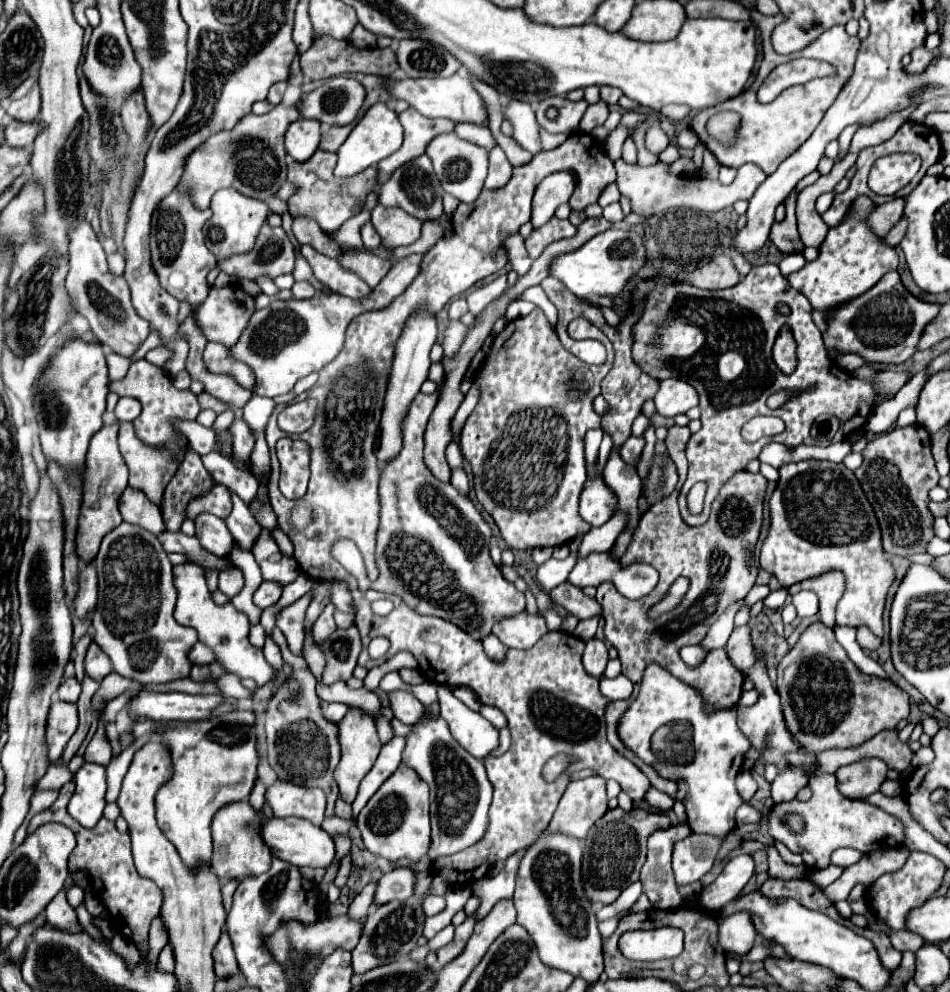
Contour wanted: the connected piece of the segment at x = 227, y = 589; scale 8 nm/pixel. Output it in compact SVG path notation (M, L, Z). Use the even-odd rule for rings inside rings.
M235 569L235 573L221 573L219 575L219 591L225 593L229 599L239 595L243 585L245 585L245 579L239 569Z

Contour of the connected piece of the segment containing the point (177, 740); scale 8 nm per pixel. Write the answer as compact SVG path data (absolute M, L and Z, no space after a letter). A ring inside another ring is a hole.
M251 711L225 713L209 721L167 723L155 731L157 741L169 751L173 763L173 777L161 785L155 797L157 823L167 839L177 847L183 863L191 871L211 867L213 841L211 817L229 801L249 797L257 779L257 751L255 751L255 715Z

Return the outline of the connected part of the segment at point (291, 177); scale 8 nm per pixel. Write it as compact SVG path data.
M317 149L315 155L303 163L293 161L287 167L287 181L293 183L297 187L295 195L289 197L287 205L289 205L289 213L295 215L309 215L313 217L319 227L327 233L337 231L337 227L341 227L349 217L357 215L365 203L365 197L375 189L377 185L377 169L369 167L353 177L335 177L333 169L337 163L337 155L329 153L329 151L321 151Z

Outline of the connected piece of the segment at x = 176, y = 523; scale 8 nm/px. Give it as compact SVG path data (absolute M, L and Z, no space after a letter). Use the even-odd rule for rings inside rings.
M187 449L185 459L181 461L175 477L169 481L161 501L161 513L167 531L181 531L181 525L187 519L189 501L205 497L207 493L211 493L213 487L215 481L203 467L201 457L193 449Z

